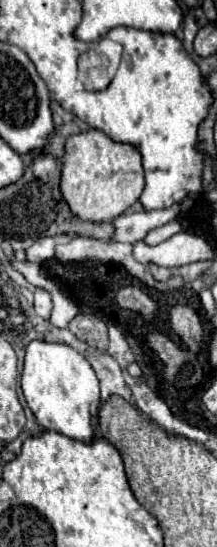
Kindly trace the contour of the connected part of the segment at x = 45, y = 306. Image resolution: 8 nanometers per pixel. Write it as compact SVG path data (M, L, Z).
M35 289L35 311L39 317L49 319L51 313L51 295L45 289Z

